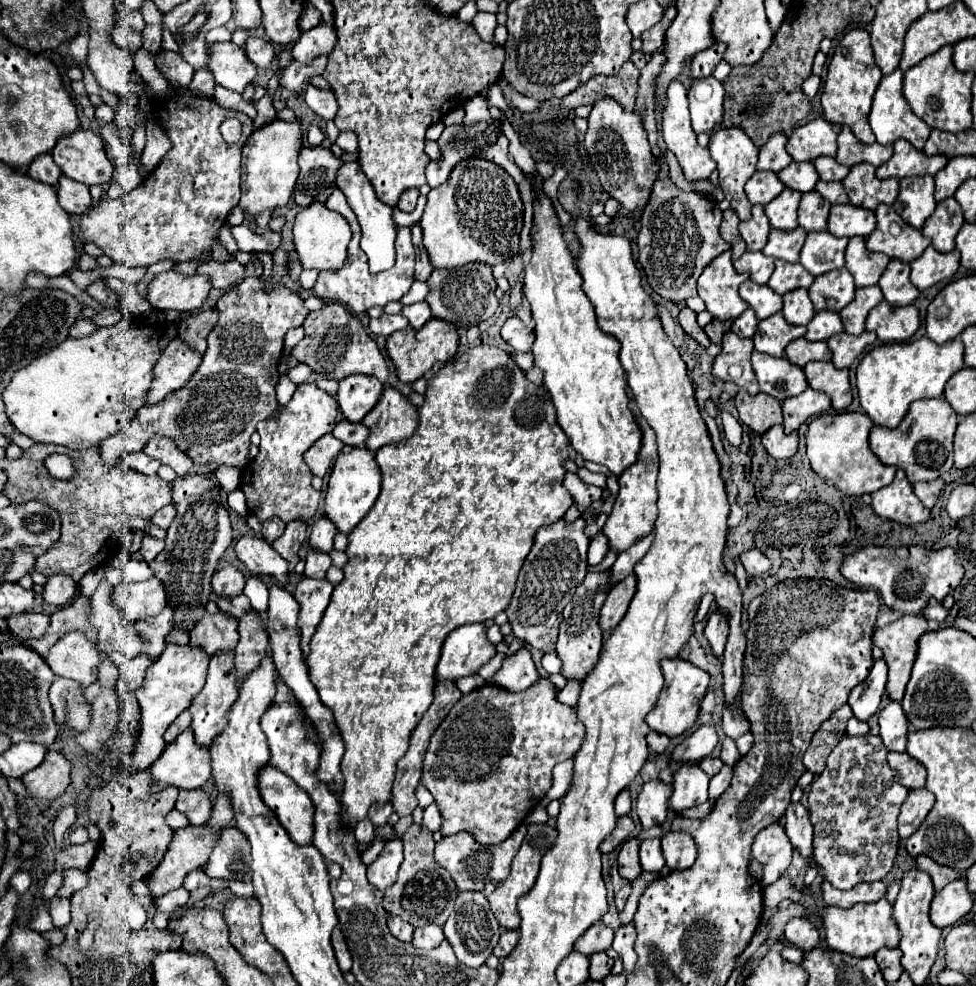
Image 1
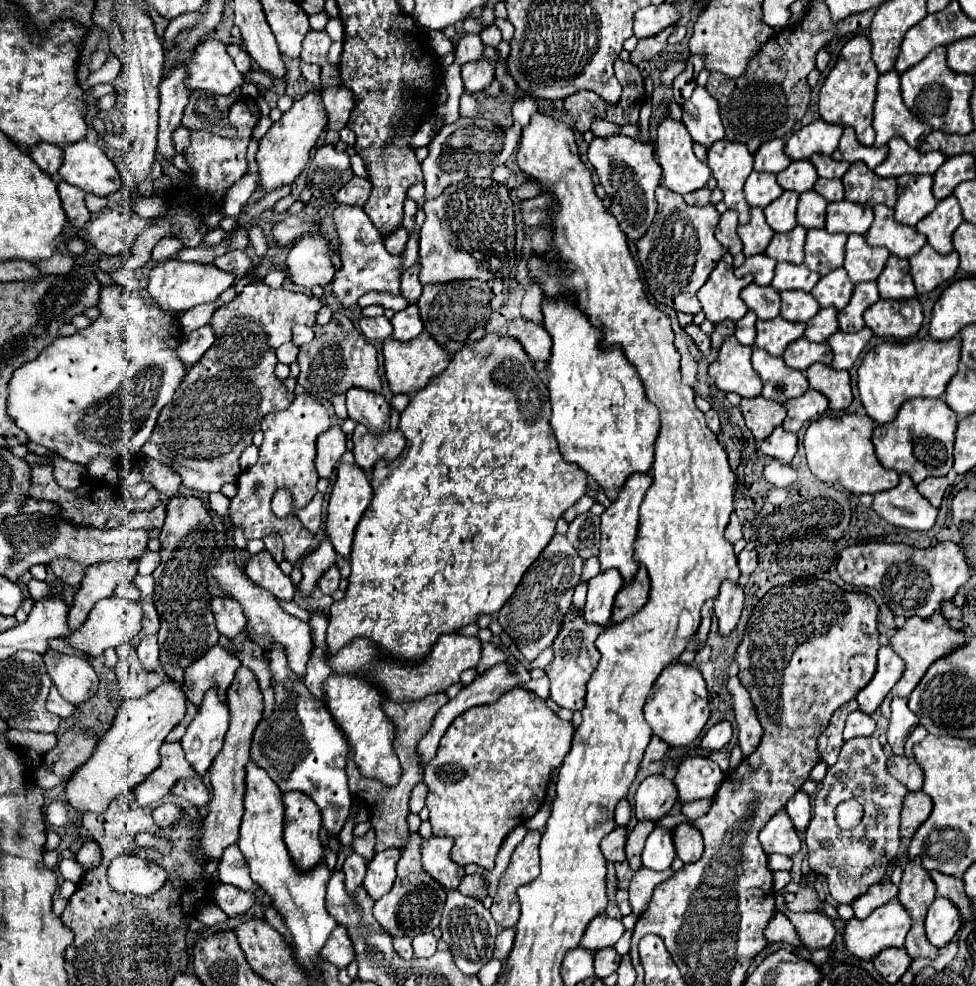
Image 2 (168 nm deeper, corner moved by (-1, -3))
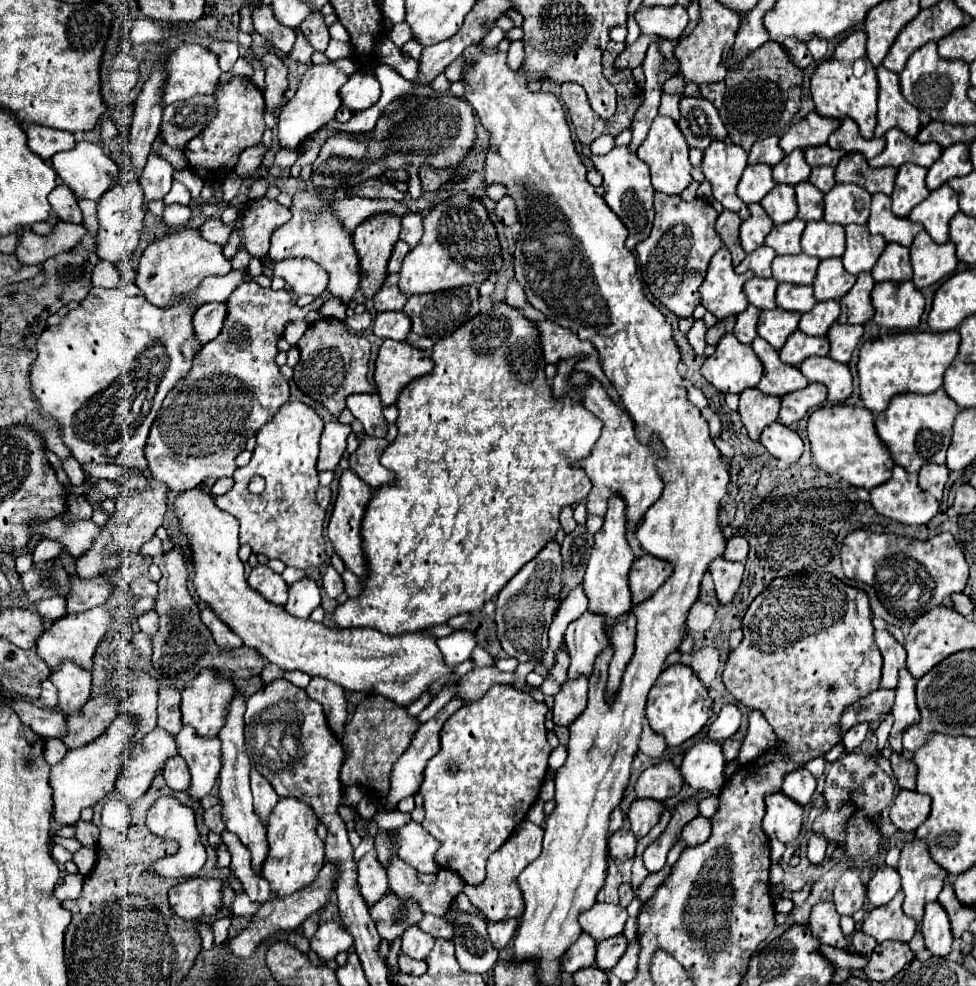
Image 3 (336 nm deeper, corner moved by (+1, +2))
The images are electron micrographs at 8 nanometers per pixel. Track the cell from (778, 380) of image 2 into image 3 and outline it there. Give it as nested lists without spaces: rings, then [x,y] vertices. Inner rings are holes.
[[[756,337],[752,347],[764,365],[764,375],[758,383],[758,389],[762,393],[782,397],[786,393],[804,389],[808,385],[808,379],[800,373],[800,369],[782,363],[778,357],[778,351],[770,343],[766,343],[762,337]]]

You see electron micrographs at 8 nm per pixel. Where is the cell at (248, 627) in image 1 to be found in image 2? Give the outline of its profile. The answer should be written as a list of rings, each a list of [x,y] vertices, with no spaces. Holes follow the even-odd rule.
[[[240,666],[236,672],[234,682],[230,684],[228,692],[228,706],[230,706],[230,730],[226,732],[226,740],[224,746],[220,750],[220,754],[214,758],[212,766],[210,766],[210,784],[212,784],[212,800],[208,804],[208,816],[204,818],[202,826],[200,826],[200,852],[204,852],[208,856],[208,860],[220,858],[222,850],[230,844],[234,844],[238,840],[238,828],[244,816],[244,808],[242,808],[242,798],[244,798],[244,764],[250,758],[250,740],[252,734],[258,726],[258,722],[262,720],[262,692],[258,688],[258,680],[254,676],[254,672],[246,666]]]

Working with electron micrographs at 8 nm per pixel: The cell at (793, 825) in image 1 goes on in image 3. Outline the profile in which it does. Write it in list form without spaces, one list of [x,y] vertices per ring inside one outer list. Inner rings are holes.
[[[800,767],[784,775],[780,789],[790,799],[798,801],[800,805],[806,805],[816,791],[816,779],[810,775],[810,771],[806,771],[806,767]]]

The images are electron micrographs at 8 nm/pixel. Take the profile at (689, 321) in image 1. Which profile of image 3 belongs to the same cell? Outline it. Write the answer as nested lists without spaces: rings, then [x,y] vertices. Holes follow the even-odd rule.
[[[698,319],[698,321],[694,321],[694,325],[692,325],[692,329],[688,331],[688,343],[692,345],[692,349],[694,349],[694,353],[698,355],[698,357],[702,357],[702,353],[704,353],[704,347],[706,347],[706,341],[704,341],[704,333],[706,333],[706,325],[704,325],[704,321],[702,319]]]

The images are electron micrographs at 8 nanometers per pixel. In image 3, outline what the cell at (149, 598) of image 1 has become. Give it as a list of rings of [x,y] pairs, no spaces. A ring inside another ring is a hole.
[[[104,605],[94,607],[94,609],[88,609],[88,611],[82,611],[82,613],[76,613],[76,615],[66,615],[62,619],[58,619],[56,623],[52,623],[44,631],[44,635],[36,643],[36,653],[38,653],[38,657],[52,671],[58,669],[64,661],[72,661],[74,665],[90,671],[92,669],[94,649],[100,643],[100,639],[104,637],[104,633],[108,631],[110,623],[112,623],[112,615],[110,615],[110,611]]]

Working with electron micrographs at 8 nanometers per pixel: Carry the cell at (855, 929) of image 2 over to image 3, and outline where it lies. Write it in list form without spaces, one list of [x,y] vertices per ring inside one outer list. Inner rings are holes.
[[[898,891],[890,903],[872,909],[864,919],[862,931],[866,935],[872,935],[878,943],[888,939],[908,943],[916,933],[916,921],[904,915],[902,899],[904,893]]]

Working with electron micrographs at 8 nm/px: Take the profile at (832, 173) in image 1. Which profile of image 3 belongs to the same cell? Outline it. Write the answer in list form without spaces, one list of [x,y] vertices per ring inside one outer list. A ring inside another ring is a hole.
[[[822,145],[822,147],[808,147],[804,151],[804,157],[806,157],[806,163],[810,167],[818,167],[818,165],[830,165],[830,167],[836,167],[840,163],[840,159],[844,157],[844,151],[842,149],[830,149],[828,145]]]

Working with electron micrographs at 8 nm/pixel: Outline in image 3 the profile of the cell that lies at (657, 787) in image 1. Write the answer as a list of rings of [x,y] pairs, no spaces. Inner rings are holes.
[[[662,761],[658,765],[648,767],[636,783],[636,795],[648,797],[656,801],[666,801],[668,797],[674,797],[680,793],[684,785],[680,769],[672,761]]]

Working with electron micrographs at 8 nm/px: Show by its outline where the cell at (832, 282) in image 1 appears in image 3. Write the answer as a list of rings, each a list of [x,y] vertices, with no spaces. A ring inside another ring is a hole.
[[[824,259],[818,267],[818,275],[812,283],[816,301],[840,299],[844,297],[856,283],[856,275],[848,273],[842,265],[842,259]]]

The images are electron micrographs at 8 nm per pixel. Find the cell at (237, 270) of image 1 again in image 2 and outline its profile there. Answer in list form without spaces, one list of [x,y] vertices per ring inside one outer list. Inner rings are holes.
[[[230,250],[230,252],[226,252],[224,256],[218,256],[218,258],[214,260],[214,266],[220,268],[220,270],[224,270],[224,272],[234,274],[236,280],[240,280],[240,278],[244,278],[246,274],[250,274],[250,270],[252,270],[252,260],[250,260],[250,256],[248,256],[246,252],[242,252],[242,250]]]

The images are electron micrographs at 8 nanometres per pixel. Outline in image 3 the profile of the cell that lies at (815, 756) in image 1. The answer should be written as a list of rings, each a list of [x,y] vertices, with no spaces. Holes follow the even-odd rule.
[[[878,689],[870,697],[854,703],[850,709],[844,711],[842,715],[842,725],[840,731],[846,733],[852,725],[862,723],[862,721],[880,721],[886,713],[890,713],[894,703],[894,691],[892,689]]]

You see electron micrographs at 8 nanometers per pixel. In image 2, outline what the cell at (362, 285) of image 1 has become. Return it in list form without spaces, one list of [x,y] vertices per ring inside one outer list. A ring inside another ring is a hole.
[[[338,204],[332,212],[332,220],[338,230],[338,244],[340,244],[338,252],[340,252],[342,268],[340,268],[340,272],[336,272],[336,278],[332,280],[330,286],[332,286],[332,292],[336,294],[336,298],[340,300],[340,304],[346,308],[358,306],[360,296],[364,296],[368,292],[388,292],[388,294],[400,296],[404,256],[386,252],[379,232],[364,210],[356,208],[356,206]]]

